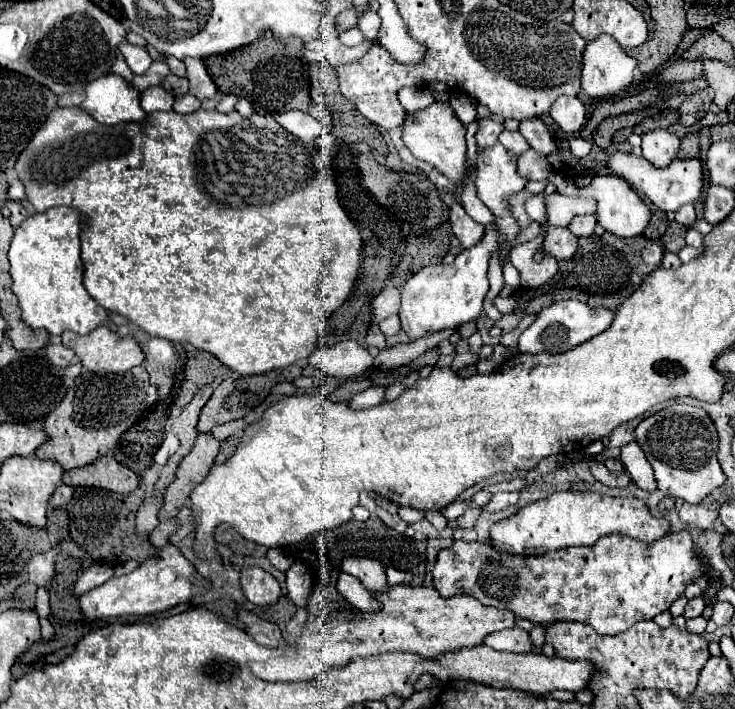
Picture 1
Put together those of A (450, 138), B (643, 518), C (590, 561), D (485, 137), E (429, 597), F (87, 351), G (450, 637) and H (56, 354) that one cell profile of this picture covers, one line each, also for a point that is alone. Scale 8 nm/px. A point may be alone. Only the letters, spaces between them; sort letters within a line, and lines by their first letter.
A
B
C
D
E G
F
H

